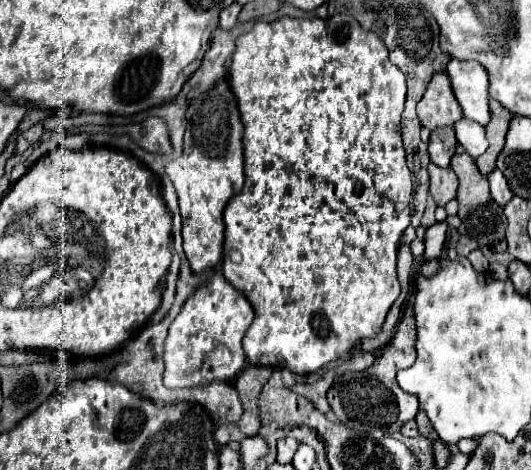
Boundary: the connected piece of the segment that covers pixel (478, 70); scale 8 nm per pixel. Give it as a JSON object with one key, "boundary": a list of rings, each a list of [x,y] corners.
{"boundary":[[[451,60],[447,64],[447,76],[453,86],[453,94],[463,110],[463,116],[485,126],[489,120],[489,76],[477,62]]]}

